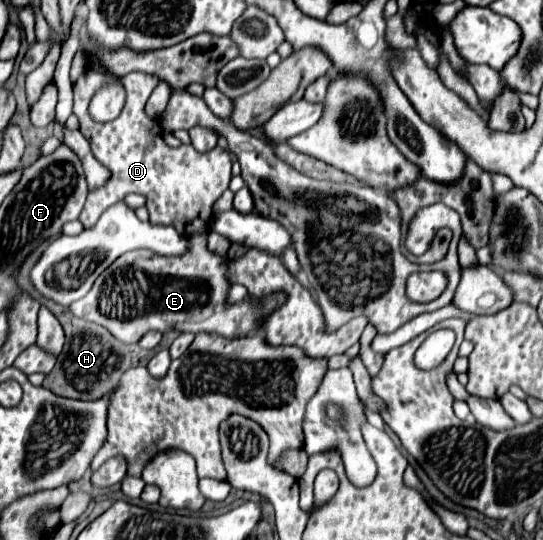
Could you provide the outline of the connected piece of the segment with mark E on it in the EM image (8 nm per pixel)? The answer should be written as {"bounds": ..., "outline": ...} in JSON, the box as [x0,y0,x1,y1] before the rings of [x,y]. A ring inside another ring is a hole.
{"bounds":[71,234,287,344],"outline":[[[207,234],[193,236],[189,244],[189,252],[185,256],[157,256],[151,254],[151,250],[133,250],[123,256],[119,256],[93,284],[87,296],[71,304],[71,312],[79,318],[85,318],[89,322],[105,326],[117,340],[125,344],[135,344],[147,334],[149,330],[167,332],[177,328],[179,332],[211,332],[225,338],[243,338],[263,328],[265,320],[279,308],[283,302],[287,302],[285,292],[273,292],[263,298],[245,298],[241,302],[231,304],[227,300],[231,282],[227,280],[227,260],[221,256],[215,256],[207,250]]]}

